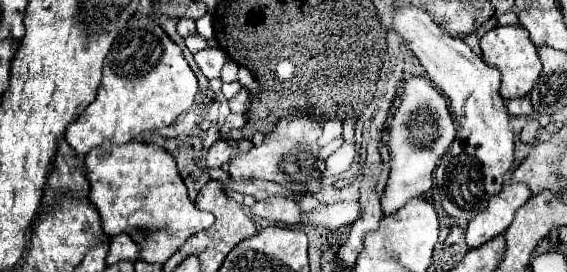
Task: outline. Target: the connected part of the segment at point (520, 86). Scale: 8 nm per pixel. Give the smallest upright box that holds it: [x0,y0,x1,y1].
[480,25,542,99]

